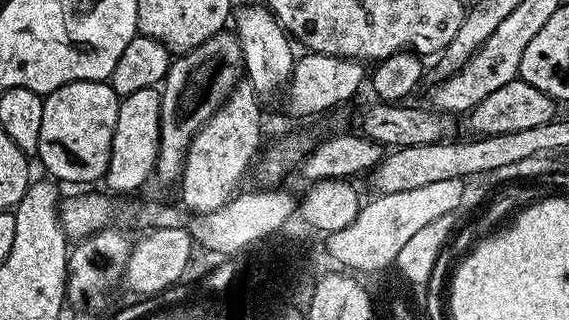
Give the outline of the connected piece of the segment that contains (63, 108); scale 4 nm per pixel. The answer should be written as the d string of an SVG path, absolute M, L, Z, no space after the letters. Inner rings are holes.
M107 80L70 82L44 97L37 158L43 161L52 179L60 183L95 182L106 175L120 101L120 95L113 92Z

